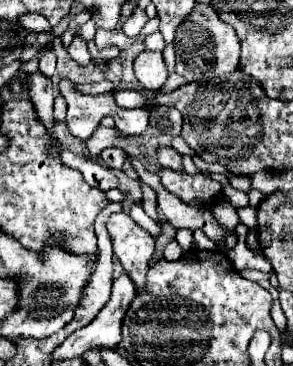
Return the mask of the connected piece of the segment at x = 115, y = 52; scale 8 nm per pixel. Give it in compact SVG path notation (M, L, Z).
M94 40L88 41L87 47L92 55L92 59L95 61L109 61L122 54L122 51L117 46L106 47L105 49L99 50Z

